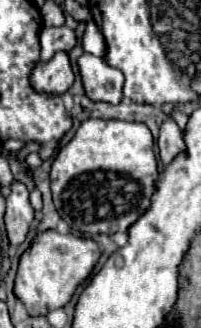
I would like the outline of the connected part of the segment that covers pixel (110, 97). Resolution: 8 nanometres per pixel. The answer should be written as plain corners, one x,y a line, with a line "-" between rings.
84,52
78,58
78,68
80,68
86,96
90,100
110,102
110,104
118,104
122,100
124,76
120,70
106,66
104,58
96,58

